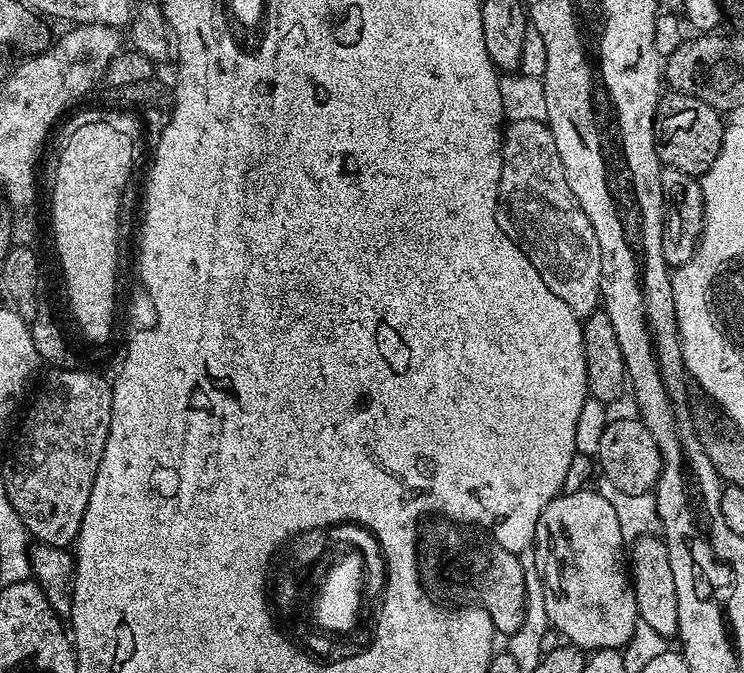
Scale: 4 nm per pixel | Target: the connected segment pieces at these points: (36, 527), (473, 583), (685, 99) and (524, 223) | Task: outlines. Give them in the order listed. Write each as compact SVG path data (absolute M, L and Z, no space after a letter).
M82 366L57 368L49 372L44 380L44 389L37 394L36 401L29 406L24 416L12 461L5 466L2 481L10 504L24 523L29 537L55 548L68 548L76 543L90 490L94 490L94 478L102 462L102 450L110 434L112 384L104 381L96 372L87 372Z
M420 512L420 516L416 516L416 521L412 523L412 537L414 537L414 551L412 552L412 564L416 564L416 585L420 587L420 596L425 596L424 600L428 600L431 611L437 614L442 612L484 612L484 616L488 616L488 628L492 628L492 632L488 632L488 652L491 656L501 651L502 629L496 622L492 622L491 613L488 609L488 600L484 600L484 580L488 580L488 572L492 572L492 536L494 540L501 538L496 536L496 527L493 524L484 524L484 520L464 520L464 516L452 516L452 512Z
M675 90L665 91L658 102L654 118L656 156L661 165L677 168L679 172L693 178L703 177L720 153L726 127L725 121L720 119L721 113L702 102L700 97Z
M543 120L511 121L503 129L500 153L502 154L502 170L500 171L498 208L502 213L500 216L502 230L519 246L522 254L526 254L526 258L530 258L534 270L538 270L538 274L542 274L542 282L546 282L546 286L550 286L550 290L554 290L554 294L558 294L558 298L562 298L562 302L566 302L566 306L570 306L570 310L574 310L576 316L586 318L592 312L597 311L598 305L602 300L600 294L602 262L600 261L600 251L598 250L598 234L594 234L594 226L590 226L590 218L586 218L586 210L582 210L574 190L570 190L568 179L566 178L566 170L562 166L562 158L558 154L558 146L554 142L554 134L548 129L547 123Z

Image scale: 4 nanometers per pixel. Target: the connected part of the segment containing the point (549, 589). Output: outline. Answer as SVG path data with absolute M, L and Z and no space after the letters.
M599 491L592 492L568 492L555 496L546 506L546 510L542 510L540 521L536 523L536 554L540 561L542 578L545 584L545 600L546 614L548 615L548 623L553 629L556 628L561 632L563 639L569 644L575 644L576 647L585 650L595 650L598 648L619 648L623 649L625 644L630 642L630 638L634 634L634 626L638 622L636 615L636 590L626 575L626 568L620 565L620 555L625 555L626 541L622 538L622 530L618 530L618 514L614 514L614 506L610 506L610 502L606 502L606 498L601 496Z

